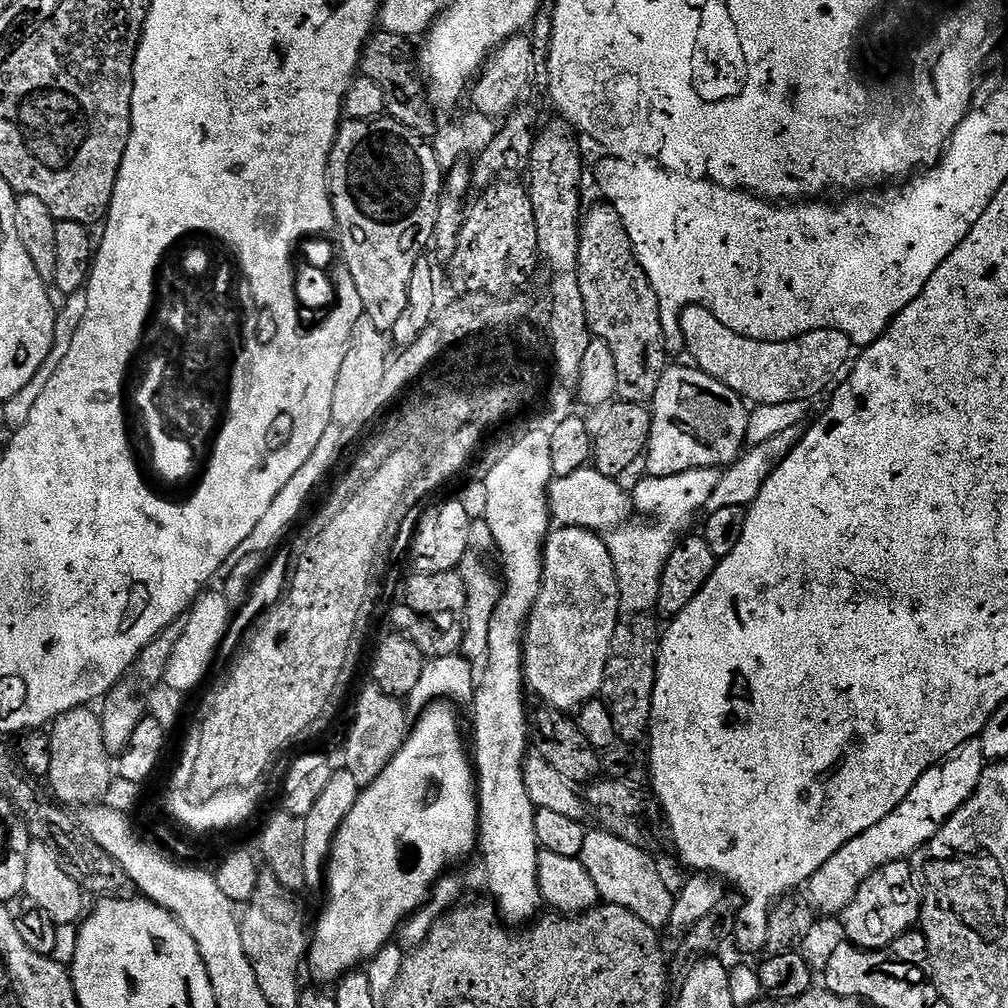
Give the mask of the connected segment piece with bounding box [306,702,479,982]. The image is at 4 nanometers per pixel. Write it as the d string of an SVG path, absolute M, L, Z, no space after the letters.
M433 702L421 712L405 735L404 745L372 784L361 791L336 832L326 865L328 901L306 956L307 967L312 967L320 980L339 981L345 972L371 961L397 935L402 923L425 907L433 884L444 876L446 869L477 847L477 774L469 749L464 749L464 736L451 707L456 709L448 702Z

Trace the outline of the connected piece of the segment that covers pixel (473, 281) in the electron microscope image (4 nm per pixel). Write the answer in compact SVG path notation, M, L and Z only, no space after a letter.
M497 179L479 193L476 201L471 201L464 217L464 225L456 243L456 249L446 268L456 284L465 284L468 290L500 290L507 276L528 272L538 264L538 226L535 225L534 206L531 204L529 189L516 180Z

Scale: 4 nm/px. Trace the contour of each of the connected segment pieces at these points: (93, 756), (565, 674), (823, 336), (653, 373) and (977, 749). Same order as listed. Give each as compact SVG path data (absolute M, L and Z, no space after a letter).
M81 706L64 712L53 721L49 731L51 760L46 780L50 782L54 798L66 806L99 803L112 784L112 776L114 780L114 766L110 764L111 757L105 746L99 713L92 710L91 707Z
M556 526L544 542L544 573L538 598L524 626L523 672L527 687L541 696L545 705L571 713L597 699L606 674L606 662L617 622L622 619L620 583L607 541L586 528Z
M697 304L684 309L680 325L684 348L692 355L691 363L756 406L811 401L811 396L818 395L849 367L854 356L852 339L838 330L814 330L796 340L755 340L730 330L713 312Z
M599 202L592 209L583 213L580 226L580 249L577 252L576 274L581 286L583 301L586 306L586 318L593 337L606 346L614 354L614 366L618 366L618 386L616 395L631 404L647 405L658 390L658 382L665 368L669 367L669 349L664 347L664 331L658 298L638 262L636 252L632 249L630 234L626 234L626 226L622 226L622 218L612 209L611 204Z
M977 738L968 740L947 760L926 770L926 774L914 782L914 790L910 790L904 801L890 810L890 814L886 814L878 826L870 826L870 830L858 834L858 838L850 838L850 842L846 842L842 850L830 858L830 862L823 864L812 875L806 885L806 891L812 895L811 903L828 916L835 917L844 912L870 874L895 860L908 860L911 852L919 853L940 833L945 822L974 794L985 767L982 742Z

